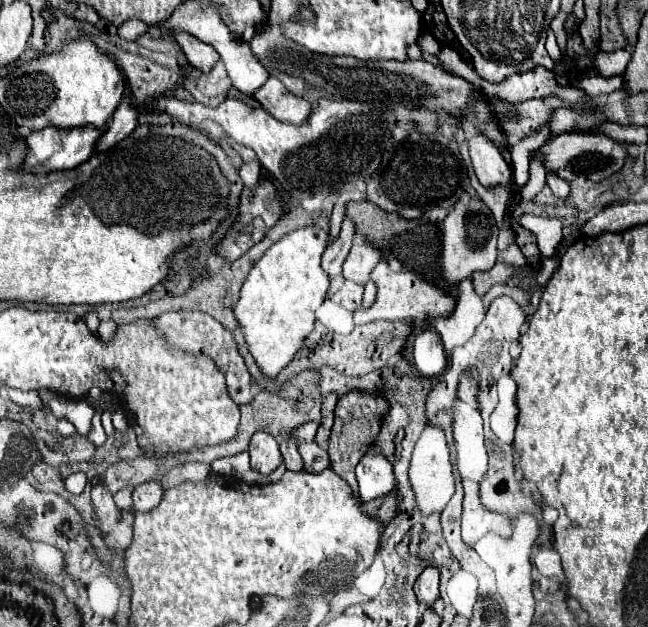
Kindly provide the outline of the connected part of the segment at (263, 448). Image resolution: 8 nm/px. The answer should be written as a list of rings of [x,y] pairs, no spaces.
[[[256,432],[250,440],[250,464],[254,470],[262,472],[262,474],[270,474],[272,470],[276,470],[282,462],[282,454],[278,448],[278,442],[272,434],[268,432]]]

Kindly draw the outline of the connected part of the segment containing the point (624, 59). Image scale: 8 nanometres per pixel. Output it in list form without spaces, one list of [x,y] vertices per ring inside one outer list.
[[[626,50],[598,52],[596,60],[594,60],[594,68],[602,76],[616,76],[616,74],[624,74],[628,60],[630,60],[630,52],[626,52]]]

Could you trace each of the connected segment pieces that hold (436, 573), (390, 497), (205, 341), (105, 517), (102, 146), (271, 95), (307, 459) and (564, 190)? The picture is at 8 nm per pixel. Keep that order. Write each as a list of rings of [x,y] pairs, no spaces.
[[[426,566],[414,584],[416,598],[422,608],[432,608],[440,598],[440,570],[436,566]]]
[[[392,490],[390,494],[380,496],[378,500],[372,500],[370,504],[366,502],[364,510],[366,510],[366,512],[370,512],[370,514],[380,516],[380,520],[382,520],[384,524],[388,524],[388,522],[392,520],[392,516],[396,514],[396,510],[398,510],[398,492],[396,492],[396,490]]]
[[[178,310],[178,312],[164,312],[160,318],[156,318],[156,326],[166,334],[166,340],[170,342],[170,346],[180,346],[184,350],[190,350],[194,354],[210,354],[220,370],[226,376],[226,384],[228,384],[228,392],[234,398],[234,402],[238,404],[246,404],[252,402],[254,394],[252,394],[252,376],[244,364],[244,358],[238,352],[238,344],[232,338],[232,332],[226,330],[218,320],[214,320],[212,316],[204,314],[204,312],[188,312],[188,310]]]
[[[98,482],[92,488],[92,500],[94,500],[96,516],[100,520],[100,528],[106,536],[108,546],[126,550],[132,542],[134,518],[130,518],[128,512],[120,512],[116,508],[116,504],[112,502],[112,494],[106,490],[104,482]]]
[[[126,94],[124,100],[120,102],[118,110],[112,116],[112,126],[106,130],[106,134],[98,142],[96,150],[106,150],[106,146],[114,146],[122,138],[130,136],[136,126],[138,126],[138,108],[134,108],[132,98]]]
[[[270,76],[264,86],[260,90],[256,90],[254,98],[278,120],[284,122],[294,122],[294,124],[302,124],[308,116],[310,116],[310,102],[306,102],[300,96],[294,96],[286,90],[286,86]]]
[[[300,442],[298,452],[304,460],[304,470],[318,472],[318,470],[324,470],[326,466],[330,466],[328,452],[322,446],[318,446],[316,442]]]
[[[554,172],[548,174],[548,186],[550,186],[552,192],[554,192],[556,196],[560,196],[560,198],[566,198],[566,196],[570,194],[570,182],[566,182],[564,178],[560,178],[560,176],[554,174]]]

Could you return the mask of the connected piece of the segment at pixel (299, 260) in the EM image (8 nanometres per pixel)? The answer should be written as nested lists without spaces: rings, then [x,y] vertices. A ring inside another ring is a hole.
[[[318,224],[288,232],[264,252],[244,280],[234,312],[252,356],[270,378],[294,358],[296,350],[302,348],[304,338],[314,328],[314,310],[324,302],[330,286],[330,276],[320,266],[320,256],[328,244],[330,232]]]

